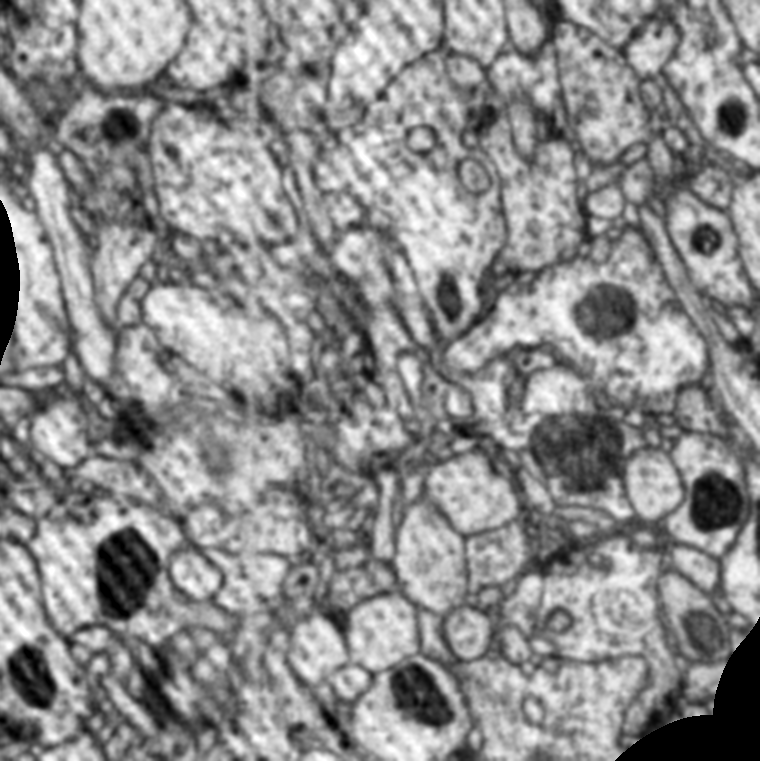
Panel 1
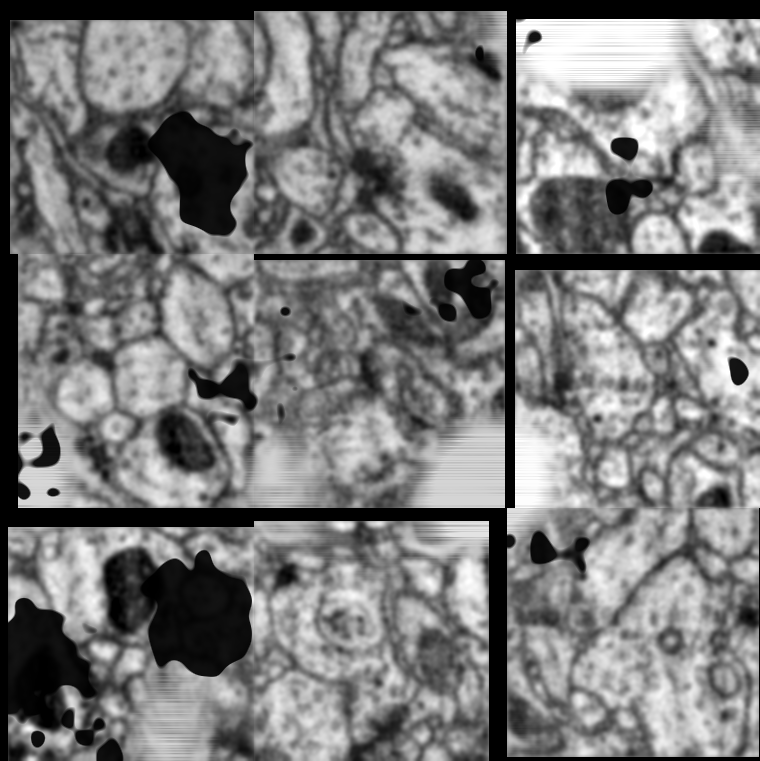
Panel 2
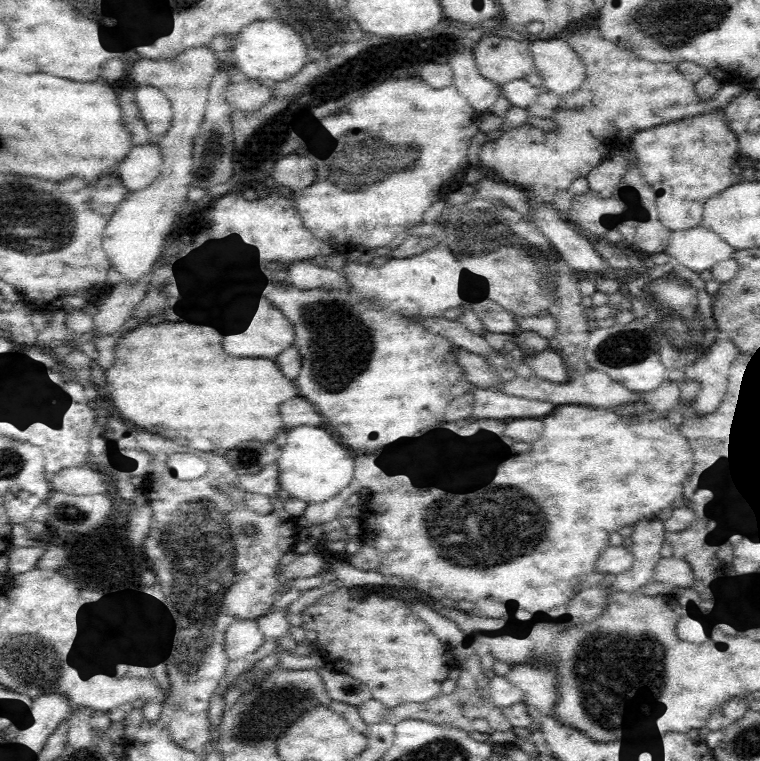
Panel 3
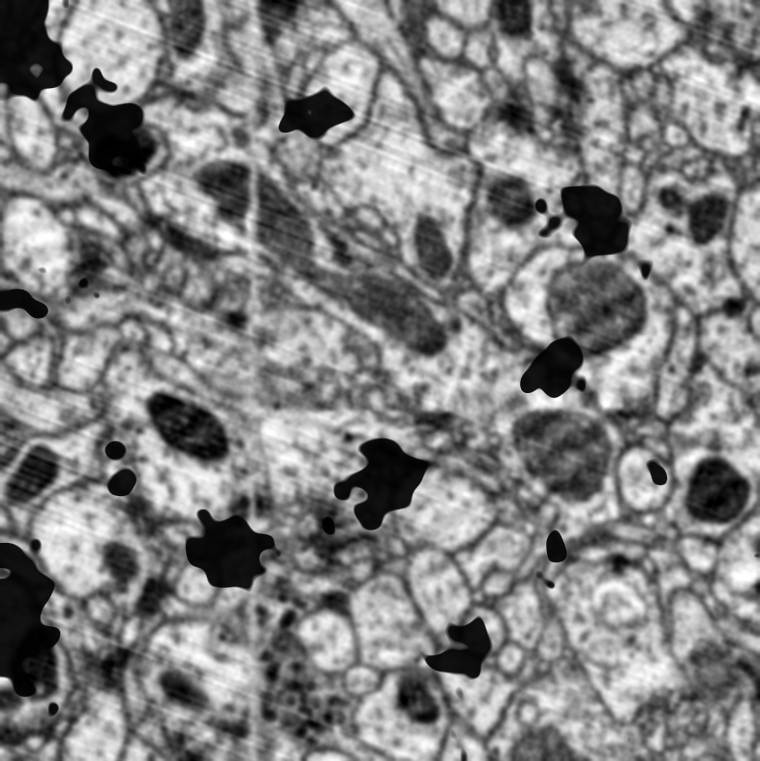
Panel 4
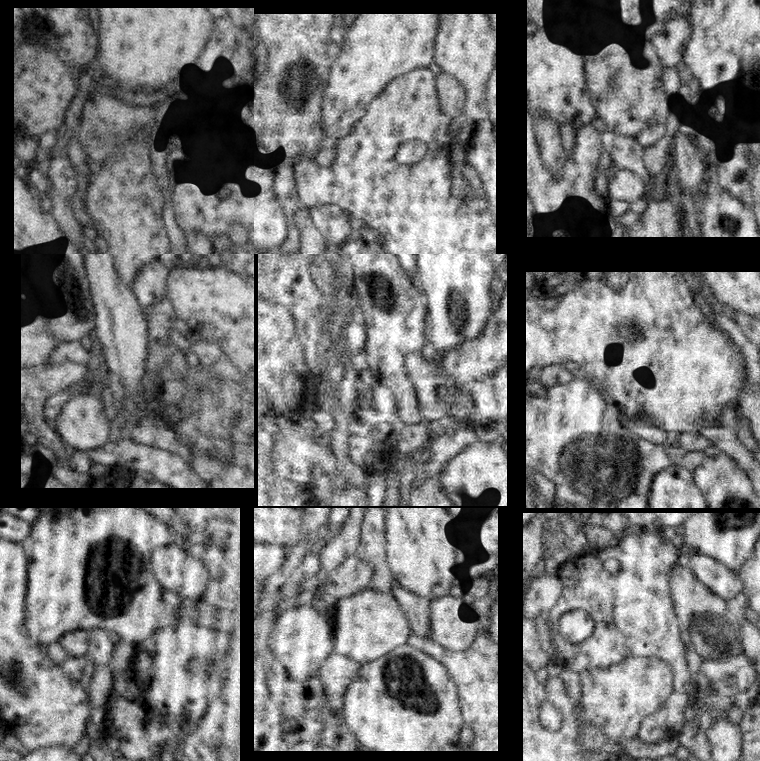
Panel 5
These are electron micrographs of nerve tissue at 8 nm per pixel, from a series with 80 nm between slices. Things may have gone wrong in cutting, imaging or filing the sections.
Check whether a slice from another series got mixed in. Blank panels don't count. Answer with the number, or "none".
3

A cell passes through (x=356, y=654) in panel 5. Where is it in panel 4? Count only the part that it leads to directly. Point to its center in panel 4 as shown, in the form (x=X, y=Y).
(x=392, y=635)

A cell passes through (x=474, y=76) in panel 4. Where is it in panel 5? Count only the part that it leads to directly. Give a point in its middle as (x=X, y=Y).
(x=445, y=246)

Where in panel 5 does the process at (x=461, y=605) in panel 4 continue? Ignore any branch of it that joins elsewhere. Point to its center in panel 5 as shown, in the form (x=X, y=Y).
(x=422, y=533)

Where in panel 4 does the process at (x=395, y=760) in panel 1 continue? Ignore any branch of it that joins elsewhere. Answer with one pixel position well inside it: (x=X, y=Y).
(x=409, y=719)

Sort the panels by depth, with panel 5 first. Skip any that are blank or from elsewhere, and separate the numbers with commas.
5, 1, 2, 4

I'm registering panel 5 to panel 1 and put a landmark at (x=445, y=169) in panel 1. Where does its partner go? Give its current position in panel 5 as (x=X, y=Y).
(x=434, y=182)

